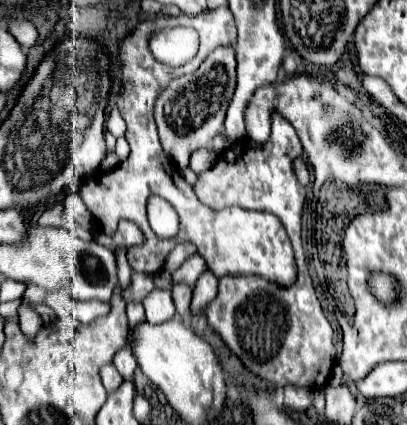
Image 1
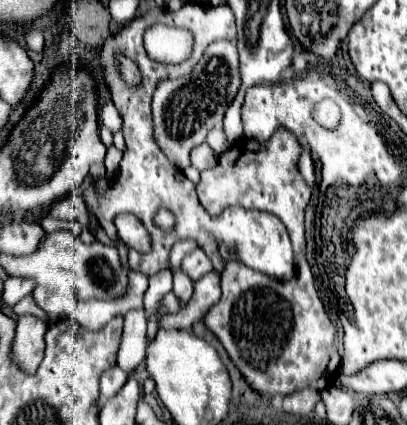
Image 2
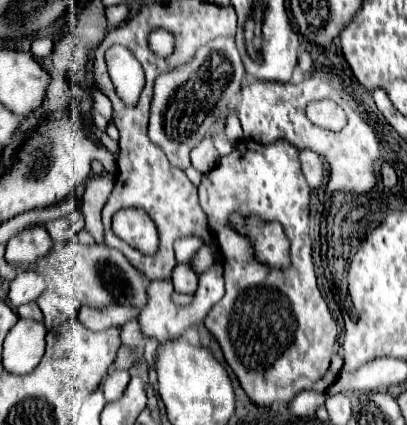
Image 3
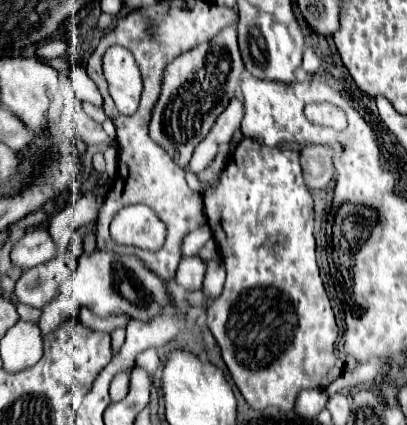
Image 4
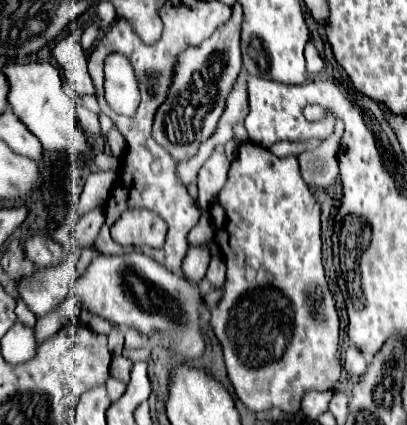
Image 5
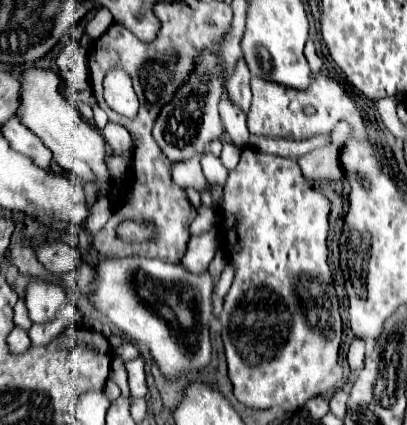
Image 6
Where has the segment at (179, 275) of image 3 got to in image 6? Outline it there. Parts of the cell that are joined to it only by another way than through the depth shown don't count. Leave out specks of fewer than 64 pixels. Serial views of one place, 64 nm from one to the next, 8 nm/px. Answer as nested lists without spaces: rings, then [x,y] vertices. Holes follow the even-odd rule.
[[[212,228],[210,232],[206,232],[202,236],[190,238],[188,250],[182,258],[184,268],[188,268],[188,272],[192,272],[192,274],[206,272],[218,246],[220,246],[220,234],[216,228]]]

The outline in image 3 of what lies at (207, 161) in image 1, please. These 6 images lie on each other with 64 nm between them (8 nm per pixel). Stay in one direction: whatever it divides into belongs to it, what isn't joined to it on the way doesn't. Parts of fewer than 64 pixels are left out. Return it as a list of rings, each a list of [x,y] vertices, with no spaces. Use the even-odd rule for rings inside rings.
[[[206,136],[194,150],[192,150],[192,166],[198,172],[210,172],[220,160],[220,154],[216,152],[216,148],[210,142],[210,136]]]

